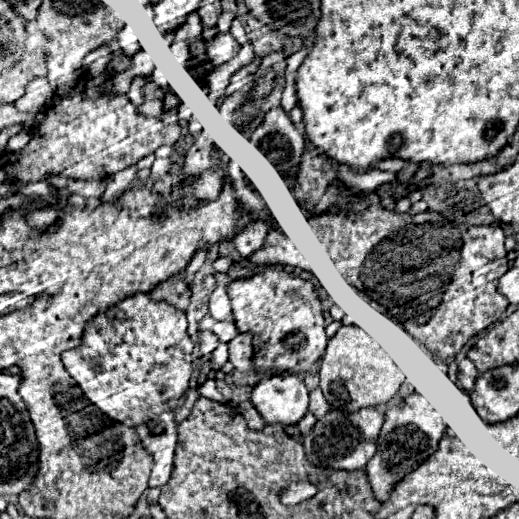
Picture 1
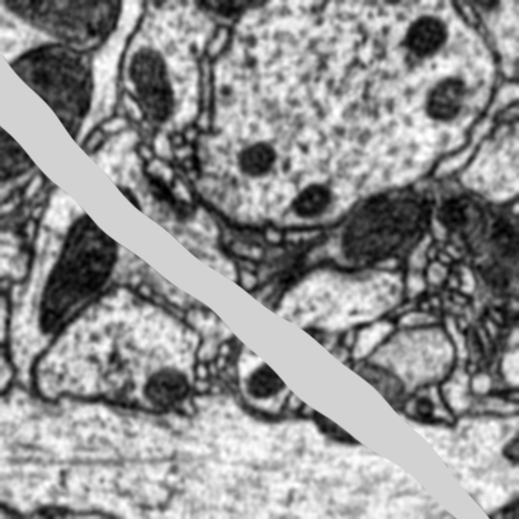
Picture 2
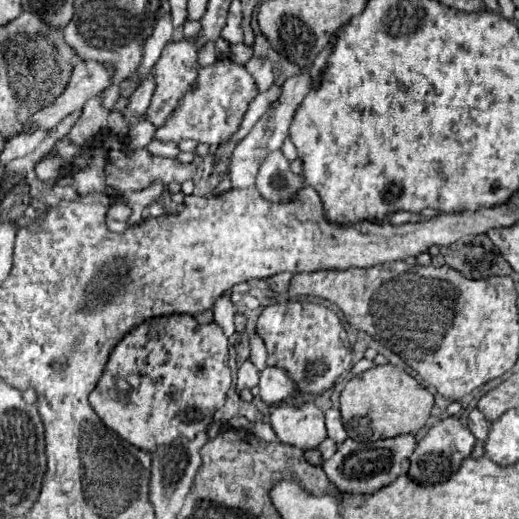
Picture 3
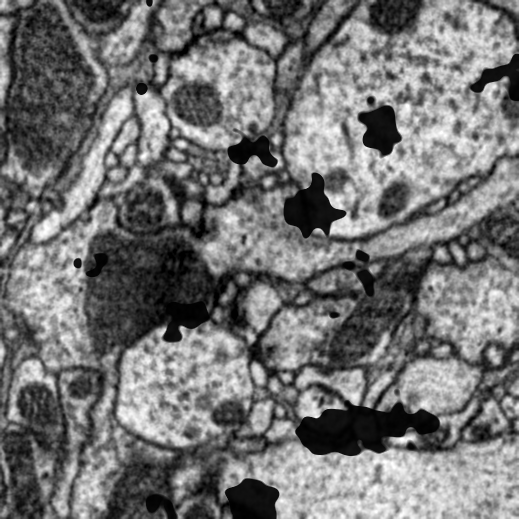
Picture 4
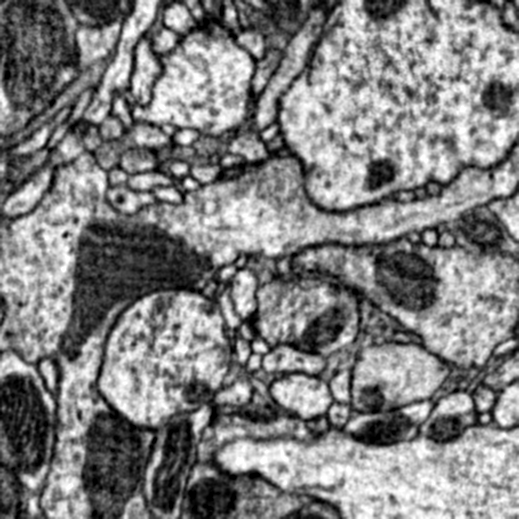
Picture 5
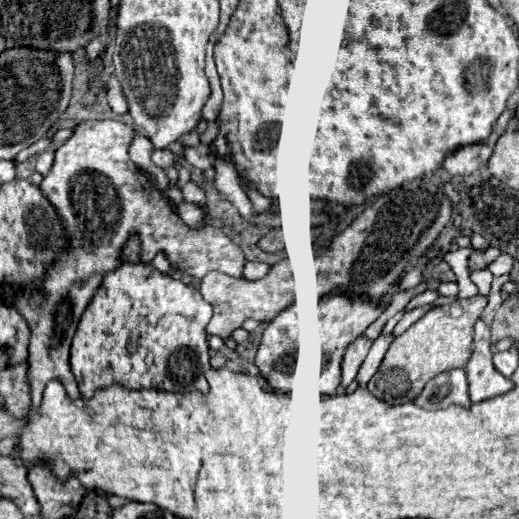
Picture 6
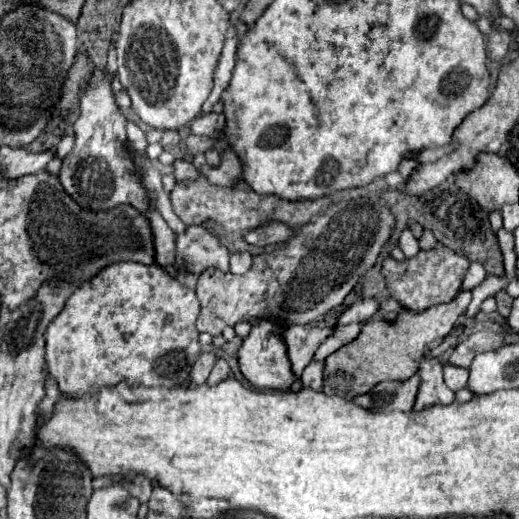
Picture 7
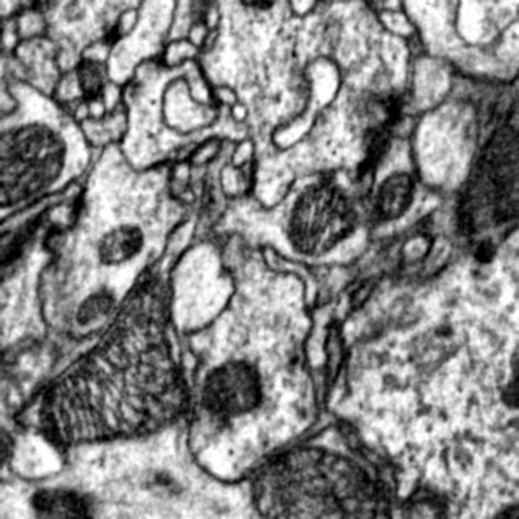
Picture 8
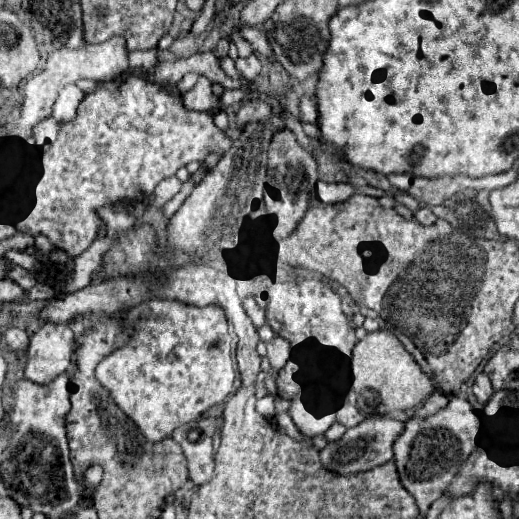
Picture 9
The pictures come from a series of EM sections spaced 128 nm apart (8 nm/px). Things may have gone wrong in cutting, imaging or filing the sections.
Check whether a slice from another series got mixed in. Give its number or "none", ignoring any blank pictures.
8

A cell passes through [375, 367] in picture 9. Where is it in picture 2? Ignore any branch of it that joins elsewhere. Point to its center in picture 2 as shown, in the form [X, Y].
[412, 358]

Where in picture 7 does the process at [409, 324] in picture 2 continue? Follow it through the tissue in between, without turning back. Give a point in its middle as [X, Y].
[343, 335]

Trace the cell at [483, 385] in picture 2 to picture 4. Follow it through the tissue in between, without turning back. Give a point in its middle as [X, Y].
[515, 408]

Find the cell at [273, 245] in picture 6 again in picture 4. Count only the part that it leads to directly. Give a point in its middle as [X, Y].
[351, 279]

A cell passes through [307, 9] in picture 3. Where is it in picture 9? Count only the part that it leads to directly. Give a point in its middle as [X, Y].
[298, 32]

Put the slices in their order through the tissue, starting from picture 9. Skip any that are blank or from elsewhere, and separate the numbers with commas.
9, 1, 3, 5, 4, 7, 6, 2

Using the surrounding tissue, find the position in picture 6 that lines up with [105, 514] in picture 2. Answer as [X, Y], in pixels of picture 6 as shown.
[138, 502]

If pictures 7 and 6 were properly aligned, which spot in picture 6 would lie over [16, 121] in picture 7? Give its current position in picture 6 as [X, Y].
[8, 132]

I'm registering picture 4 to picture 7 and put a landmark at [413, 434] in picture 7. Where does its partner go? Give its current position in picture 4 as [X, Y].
[477, 467]

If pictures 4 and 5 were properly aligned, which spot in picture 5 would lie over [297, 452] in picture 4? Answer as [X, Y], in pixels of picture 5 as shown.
[270, 429]

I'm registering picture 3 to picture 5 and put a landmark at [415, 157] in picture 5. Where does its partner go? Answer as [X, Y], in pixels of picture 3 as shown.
[416, 184]

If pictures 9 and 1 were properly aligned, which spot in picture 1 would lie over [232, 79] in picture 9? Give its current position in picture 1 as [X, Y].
[222, 59]

